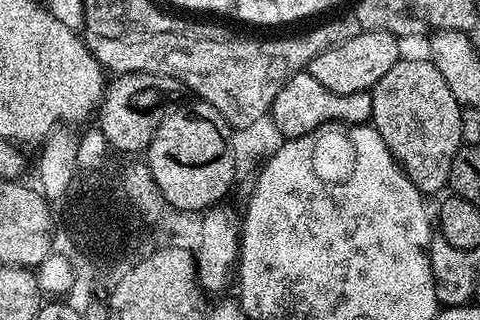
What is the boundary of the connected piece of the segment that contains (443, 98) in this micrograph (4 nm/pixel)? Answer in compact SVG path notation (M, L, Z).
M402 57L373 85L371 124L383 136L383 144L422 196L437 194L448 187L451 160L463 145L461 122L463 107L455 100L443 72L428 57Z

